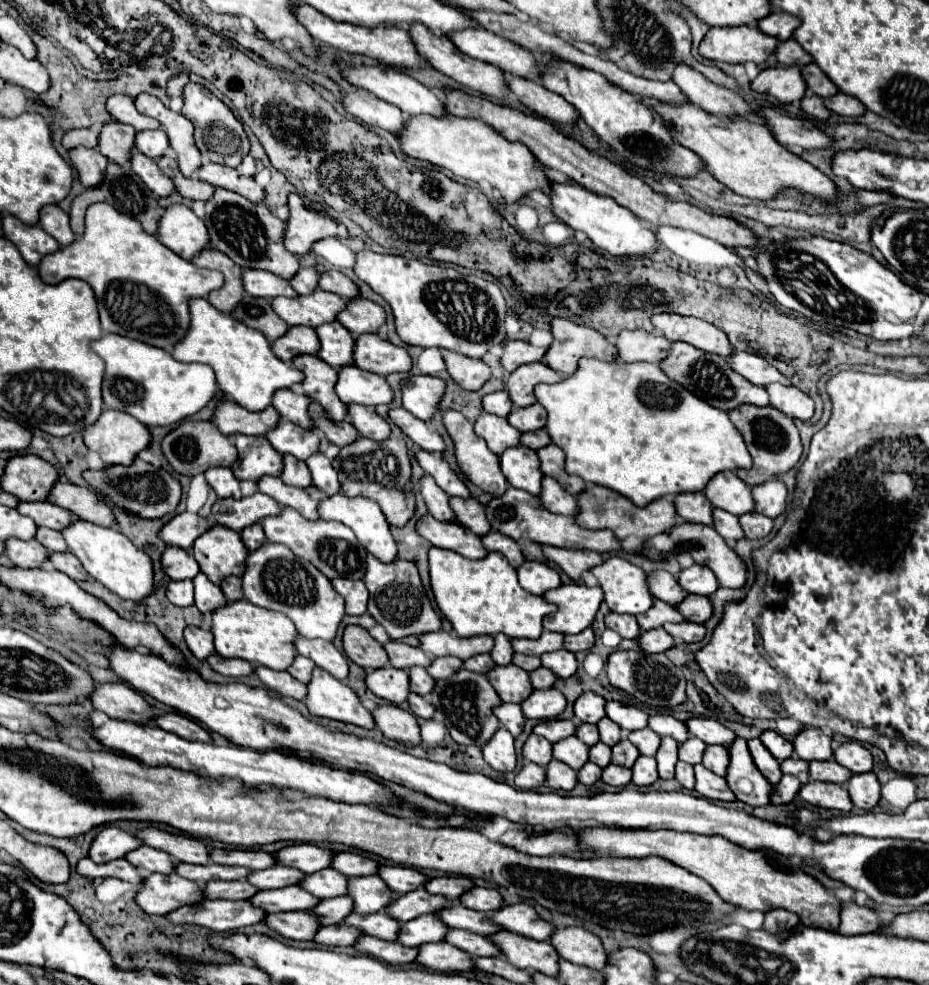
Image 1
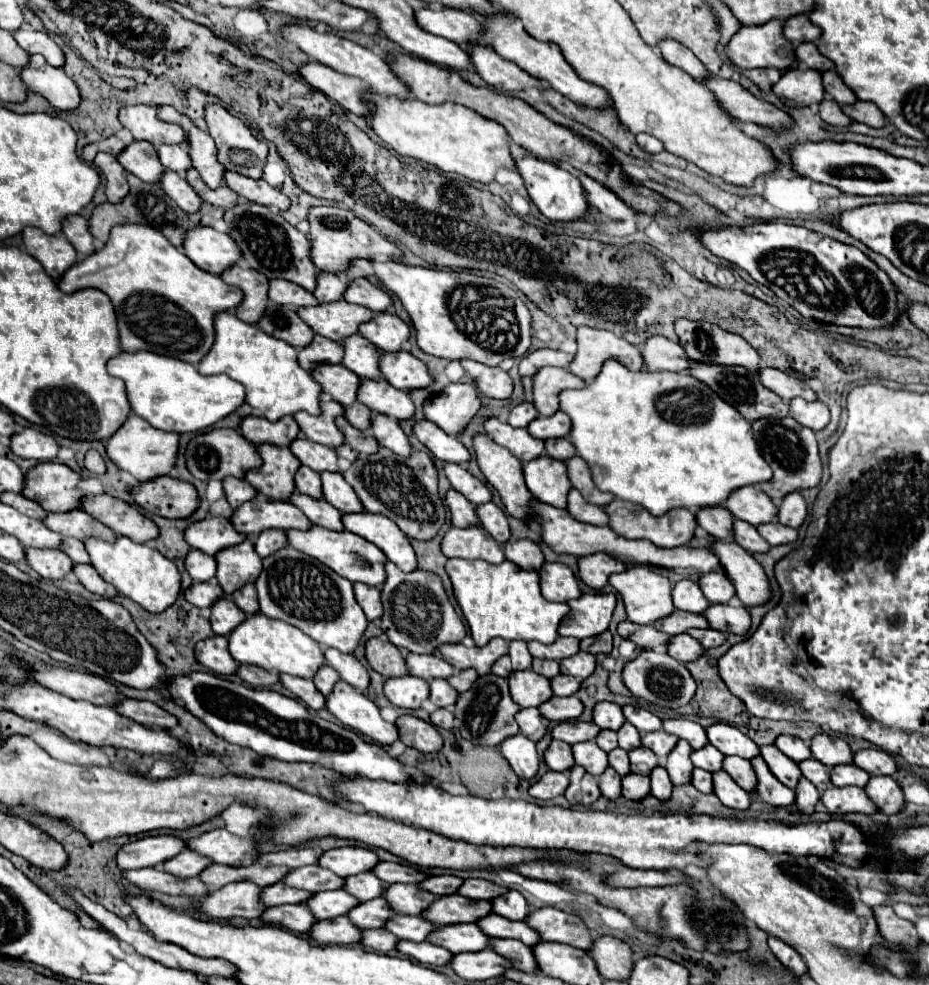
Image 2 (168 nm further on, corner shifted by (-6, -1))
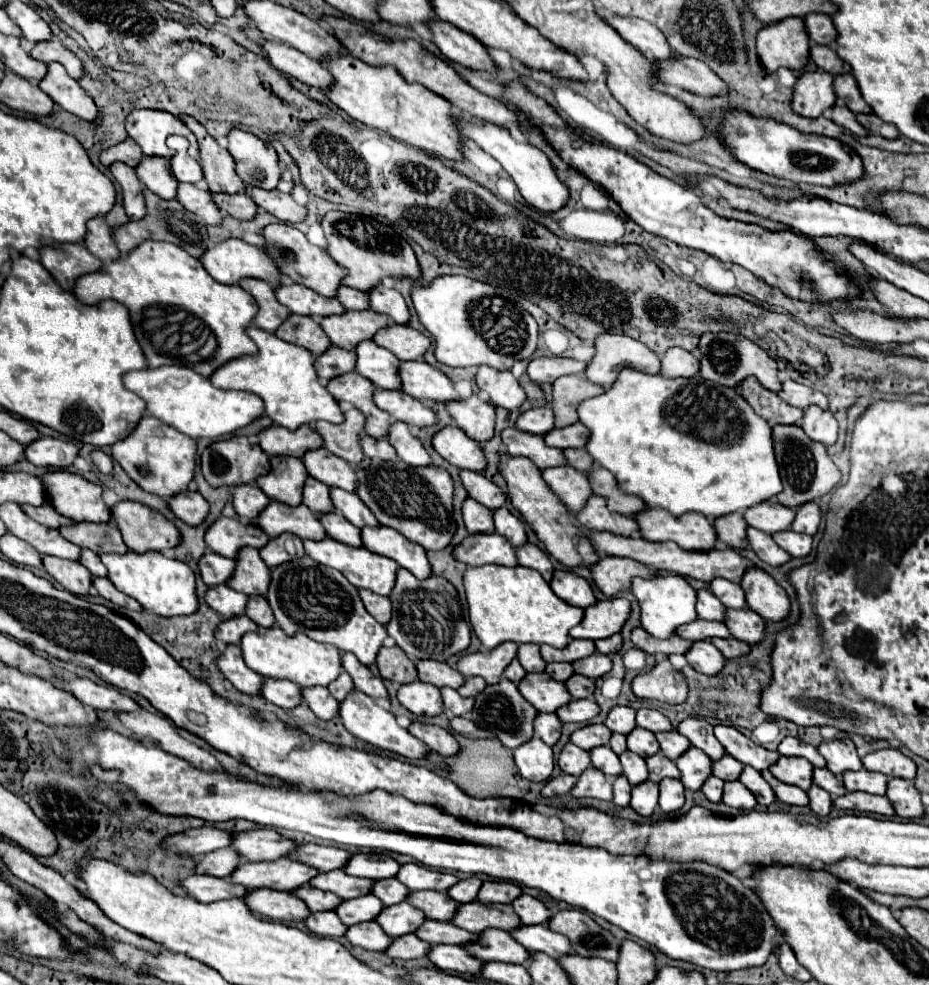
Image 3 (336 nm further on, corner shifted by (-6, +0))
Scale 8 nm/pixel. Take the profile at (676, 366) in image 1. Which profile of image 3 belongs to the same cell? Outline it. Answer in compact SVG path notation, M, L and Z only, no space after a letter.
M753 377L745 379L737 391L753 407L757 415L767 419L771 425L799 425L803 411L785 403L777 393L763 389Z

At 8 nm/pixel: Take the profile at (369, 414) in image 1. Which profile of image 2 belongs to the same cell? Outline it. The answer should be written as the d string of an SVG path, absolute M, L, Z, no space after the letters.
M373 414L371 432L381 446L387 446L399 456L409 456L409 450L411 450L409 440L399 428L399 422L395 418L389 418L385 414Z

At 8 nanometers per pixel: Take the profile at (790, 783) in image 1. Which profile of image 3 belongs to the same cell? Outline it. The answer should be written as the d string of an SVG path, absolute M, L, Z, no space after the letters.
M813 785L813 787L807 791L807 795L809 795L809 799L811 799L809 807L811 807L811 811L813 811L815 815L819 815L819 817L827 817L827 815L831 813L833 799L831 799L829 793L825 793L825 789Z

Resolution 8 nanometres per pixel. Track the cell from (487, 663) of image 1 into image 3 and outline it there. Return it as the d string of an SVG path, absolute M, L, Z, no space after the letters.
M513 659L511 665L505 669L505 677L507 677L509 681L513 681L515 685L517 685L525 675L527 675L527 671L521 667L521 663L519 663L517 659Z

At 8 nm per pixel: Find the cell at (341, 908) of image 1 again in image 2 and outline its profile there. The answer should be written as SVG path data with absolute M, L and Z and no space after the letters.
M373 898L369 902L361 902L349 910L347 918L361 930L365 928L383 928L383 924L389 920L391 912L387 908L387 902L383 898Z

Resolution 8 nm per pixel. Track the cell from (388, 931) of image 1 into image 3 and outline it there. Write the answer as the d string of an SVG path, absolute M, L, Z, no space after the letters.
M427 919L419 929L417 937L427 941L429 945L471 945L479 937L475 933L469 933L453 923L441 923Z

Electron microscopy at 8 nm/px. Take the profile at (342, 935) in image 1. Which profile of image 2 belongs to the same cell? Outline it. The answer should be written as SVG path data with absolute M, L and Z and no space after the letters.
M361 930L361 946L367 946L375 952L381 952L381 954L387 954L395 948L399 940L387 932L387 930Z

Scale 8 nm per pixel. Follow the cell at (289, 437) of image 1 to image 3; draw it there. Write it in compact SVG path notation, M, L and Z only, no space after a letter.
M317 449L311 453L305 453L303 463L309 471L309 475L321 483L325 483L327 487L339 487L345 489L349 493L353 493L357 489L357 475L351 469L351 465L339 457L335 457L333 453L329 453L327 449Z

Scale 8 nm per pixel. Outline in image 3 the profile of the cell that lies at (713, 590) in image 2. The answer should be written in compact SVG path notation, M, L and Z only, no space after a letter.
M715 579L711 583L711 591L729 609L743 609L747 605L745 603L745 593L743 593L741 585L737 585L737 583L731 583L731 581L725 581L725 579Z

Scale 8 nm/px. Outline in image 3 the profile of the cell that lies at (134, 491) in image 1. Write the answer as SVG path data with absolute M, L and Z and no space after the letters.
M183 491L175 497L171 497L169 501L171 511L187 525L201 525L207 515L209 515L209 503L203 499L201 493L195 491Z

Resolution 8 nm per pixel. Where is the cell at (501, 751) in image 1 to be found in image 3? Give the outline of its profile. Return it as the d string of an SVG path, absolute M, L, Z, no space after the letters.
M533 737L527 745L517 747L513 753L521 775L529 781L547 781L551 777L555 767L553 749L539 737Z

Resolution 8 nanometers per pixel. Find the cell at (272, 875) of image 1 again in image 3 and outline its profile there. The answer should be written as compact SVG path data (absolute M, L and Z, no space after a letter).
M329 871L329 873L319 873L311 881L311 887L337 893L343 899L355 899L355 897L369 895L373 891L373 879L353 877L343 871Z

